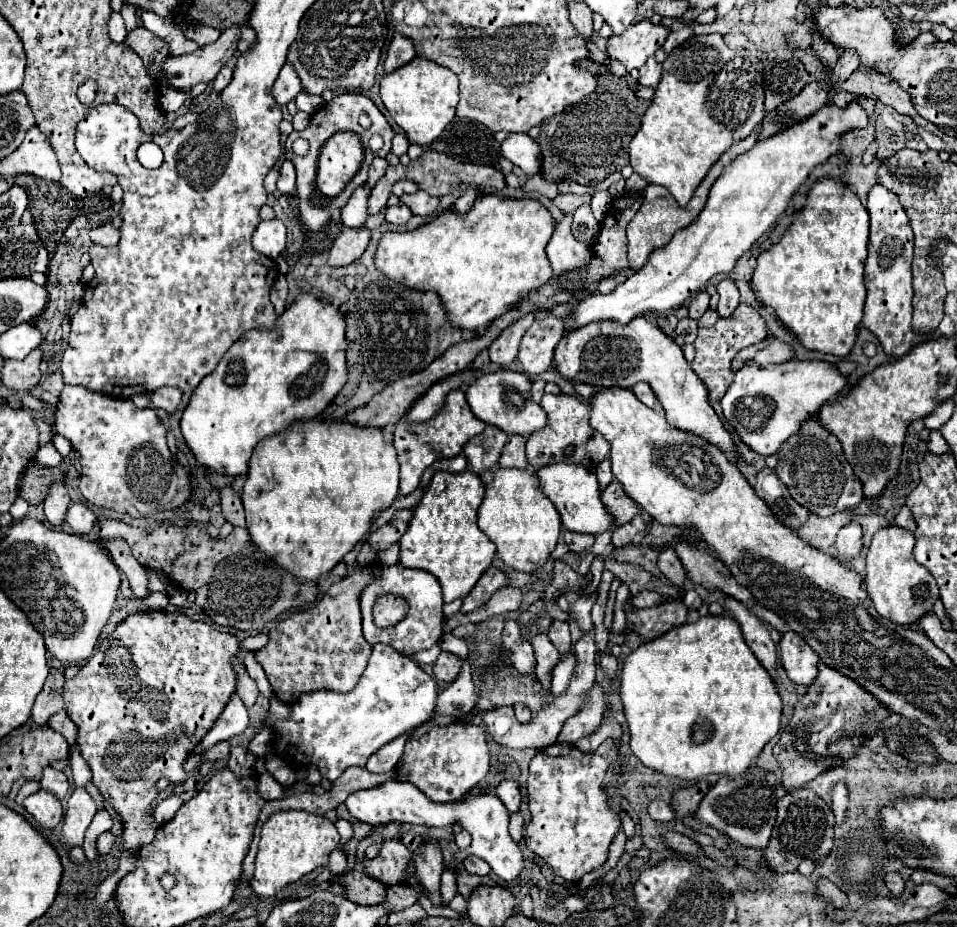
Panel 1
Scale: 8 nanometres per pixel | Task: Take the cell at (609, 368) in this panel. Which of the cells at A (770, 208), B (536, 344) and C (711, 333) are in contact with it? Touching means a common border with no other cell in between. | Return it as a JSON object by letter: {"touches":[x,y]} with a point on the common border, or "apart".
{"A":{"touches":[608,320]},"B":{"touches":[556,346]},"C":{"touches":[702,382]}}

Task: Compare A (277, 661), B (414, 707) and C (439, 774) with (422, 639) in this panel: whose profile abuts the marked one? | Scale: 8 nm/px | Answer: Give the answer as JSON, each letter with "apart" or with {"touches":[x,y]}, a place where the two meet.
{"A":{"touches":[360,607]},"B":{"touches":[394,649]},"C":"apart"}

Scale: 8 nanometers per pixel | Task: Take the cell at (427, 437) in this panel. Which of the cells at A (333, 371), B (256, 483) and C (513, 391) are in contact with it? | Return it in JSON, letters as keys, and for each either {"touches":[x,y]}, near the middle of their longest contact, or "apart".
{"A":"apart","B":{"touches":[398,465]},"C":{"touches":[472,410]}}

